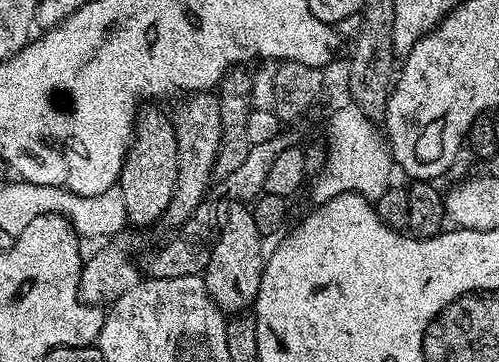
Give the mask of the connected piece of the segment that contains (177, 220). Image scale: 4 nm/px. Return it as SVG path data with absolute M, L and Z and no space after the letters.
M197 93L192 97L185 97L177 107L177 112L172 112L173 128L175 129L175 145L177 146L177 164L179 173L175 181L175 193L171 197L171 205L167 205L163 219L169 222L173 229L181 227L189 220L191 213L203 202L209 193L211 180L214 178L213 166L217 155L221 152L221 100L213 93Z

